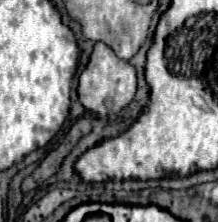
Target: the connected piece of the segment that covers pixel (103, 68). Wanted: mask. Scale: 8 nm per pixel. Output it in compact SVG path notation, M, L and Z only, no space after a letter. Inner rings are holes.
M96 42L94 52L90 56L88 66L84 68L84 72L80 74L78 80L78 98L82 102L82 106L98 116L106 116L106 114L118 114L120 110L124 110L136 94L136 70L130 62L120 60L112 48L108 48L104 42Z

